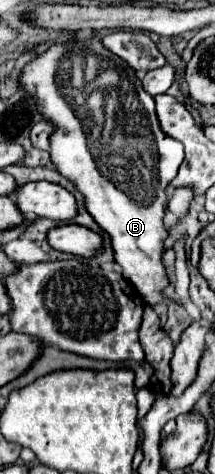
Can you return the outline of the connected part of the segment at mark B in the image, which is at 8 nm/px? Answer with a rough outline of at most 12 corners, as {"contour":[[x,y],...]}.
{"contour":[[83,30],[19,72],[123,278],[167,302],[183,144]]}

